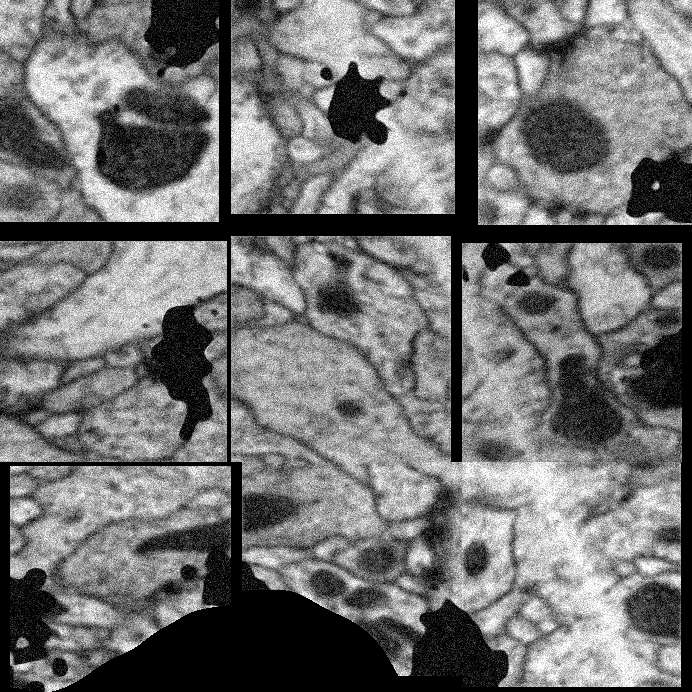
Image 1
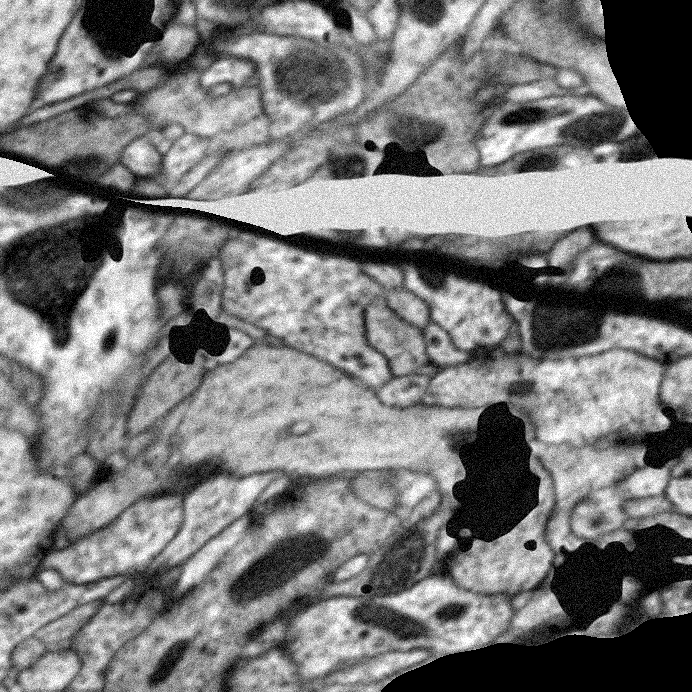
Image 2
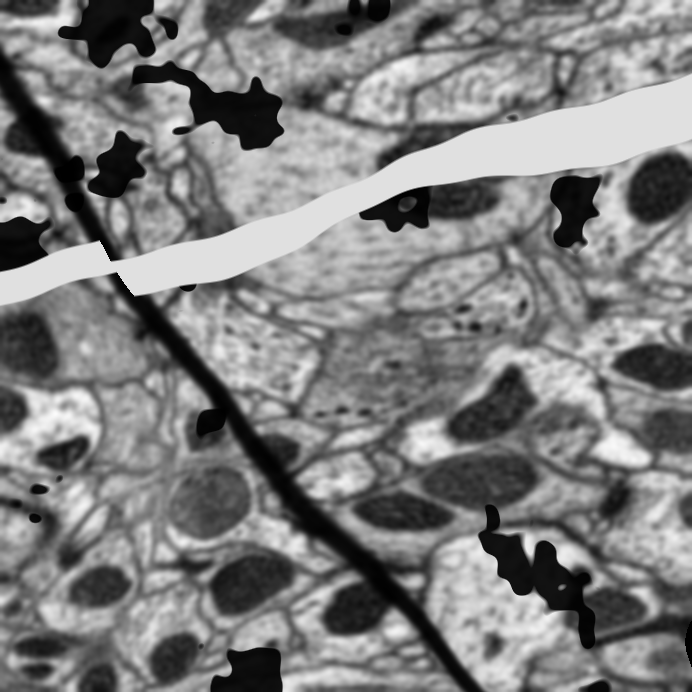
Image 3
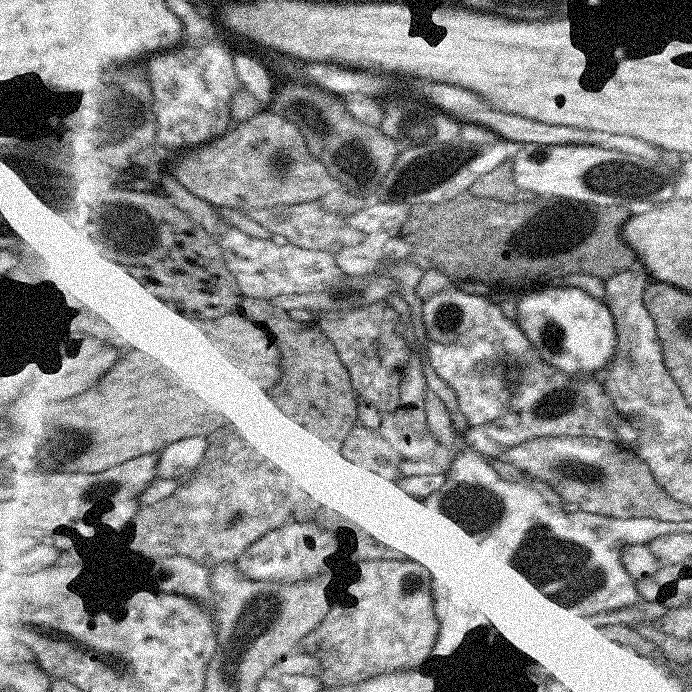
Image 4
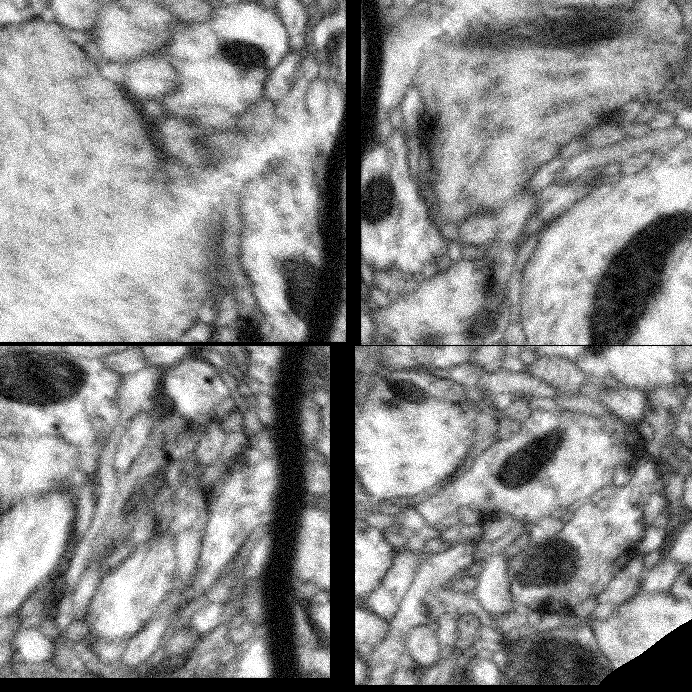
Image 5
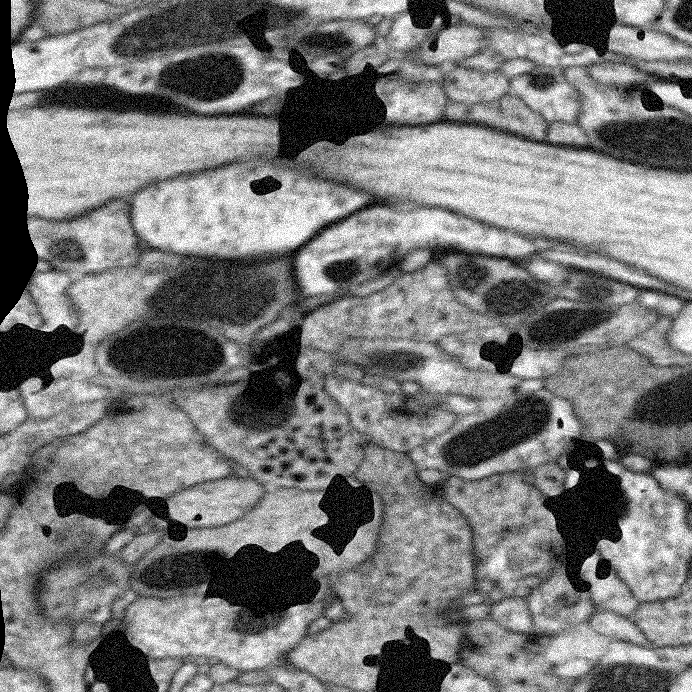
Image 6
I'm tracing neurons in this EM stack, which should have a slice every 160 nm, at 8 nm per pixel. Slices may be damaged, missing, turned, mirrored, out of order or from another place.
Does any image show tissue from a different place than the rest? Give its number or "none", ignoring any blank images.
5

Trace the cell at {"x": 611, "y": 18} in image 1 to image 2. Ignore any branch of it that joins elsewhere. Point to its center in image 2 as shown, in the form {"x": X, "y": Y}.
{"x": 382, "y": 19}

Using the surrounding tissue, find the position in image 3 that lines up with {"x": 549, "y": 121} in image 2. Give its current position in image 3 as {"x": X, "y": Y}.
{"x": 13, "y": 432}

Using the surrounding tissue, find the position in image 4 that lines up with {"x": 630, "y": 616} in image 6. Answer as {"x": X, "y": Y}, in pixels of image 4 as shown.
{"x": 466, "y": 438}

